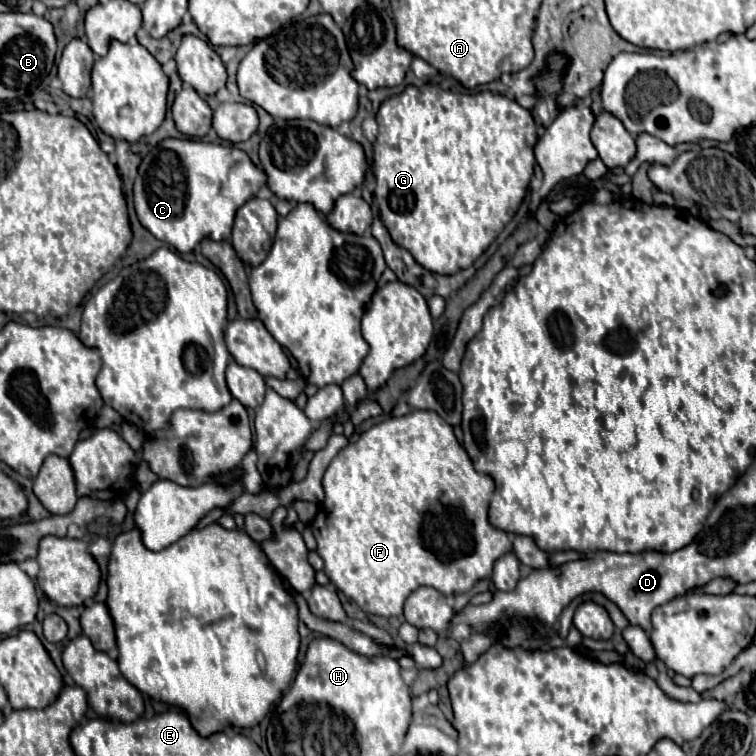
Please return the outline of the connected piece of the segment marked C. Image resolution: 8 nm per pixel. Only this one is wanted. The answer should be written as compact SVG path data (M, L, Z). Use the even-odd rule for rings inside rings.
M162 139L150 153L142 159L138 167L138 177L134 181L134 207L140 223L164 243L170 243L180 253L192 251L204 237L214 241L230 239L232 223L236 211L266 185L266 173L262 167L254 165L246 151L234 145L204 143L192 139Z

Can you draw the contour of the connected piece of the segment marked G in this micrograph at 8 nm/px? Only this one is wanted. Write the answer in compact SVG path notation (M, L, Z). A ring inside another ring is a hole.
M426 83L422 87L408 85L402 93L386 99L380 105L376 121L380 125L380 131L378 131L378 137L374 141L374 177L376 177L376 195L374 197L376 197L376 203L380 207L380 217L386 225L392 241L396 245L408 249L412 253L412 257L422 267L426 267L428 271L434 271L434 273L450 275L450 273L456 273L460 269L470 267L488 249L488 245L496 239L496 235L504 229L504 225L512 219L514 211L520 207L520 203L526 195L530 177L534 173L534 163L536 163L534 161L534 145L538 141L538 133L536 133L532 113L528 109L520 107L516 101L512 101L504 95L492 95L490 91L470 95L470 93L444 91L438 85Z

